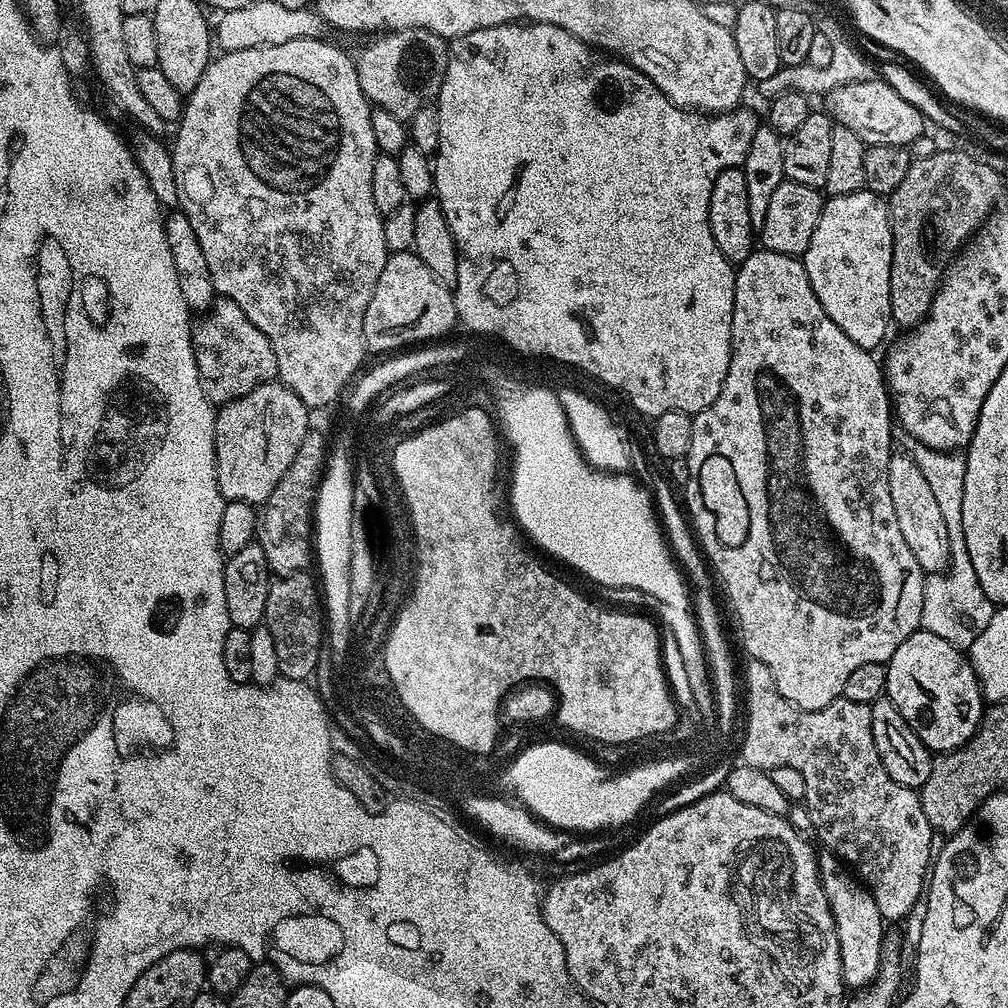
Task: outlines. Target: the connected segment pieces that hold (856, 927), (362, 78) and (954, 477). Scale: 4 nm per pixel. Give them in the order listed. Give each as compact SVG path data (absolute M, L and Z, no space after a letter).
M824 850L818 856L822 890L830 902L834 914L834 926L838 934L838 946L842 954L842 974L849 989L867 988L878 974L880 960L884 957L886 921L878 910L878 902L864 887L863 883L832 852Z
M398 28L380 35L375 37L377 40L373 44L368 44L361 50L360 56L355 57L358 86L362 86L362 94L369 105L390 110L390 114L394 114L394 118L399 120L411 121L412 116L418 114L418 110L440 92L442 78L448 72L449 41L425 28Z
M909 439L907 451L918 462L918 470L926 477L942 518L946 522L946 534L950 538L950 558L947 572L933 575L931 586L924 589L922 602L922 618L920 628L930 634L938 634L950 642L950 646L961 650L971 649L974 638L990 626L994 606L982 594L982 586L978 582L978 574L974 574L974 562L970 562L970 554L966 550L966 538L962 534L962 493L966 490L966 459L959 451L943 452L934 450L930 446L920 444L919 441Z

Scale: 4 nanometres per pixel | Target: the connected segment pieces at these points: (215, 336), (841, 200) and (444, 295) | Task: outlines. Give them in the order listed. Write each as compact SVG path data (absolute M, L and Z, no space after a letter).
M217 299L212 307L196 320L192 330L192 345L202 390L214 406L234 402L250 394L250 390L273 383L277 379L278 362L274 358L274 346L270 346L270 338L266 338L266 334L262 334L262 330L258 330L258 326L254 326L254 322L246 318L246 314L242 314L235 302Z
M861 190L825 199L818 226L814 226L814 238L810 238L810 246L802 259L806 278L810 278L810 286L814 286L818 302L822 302L822 310L830 314L838 330L842 330L850 342L876 350L889 339L892 223L885 197Z
M409 250L406 252L393 252L389 255L386 266L382 266L382 274L378 277L378 286L374 286L374 294L370 294L370 306L366 306L366 318L364 319L364 346L369 353L384 352L380 354L388 354L393 350L404 350L409 346L419 345L421 342L436 342L444 336L452 327L457 327L458 317L456 314L456 301L453 293L442 282L438 282L438 278L434 278L434 274L430 274L426 262L422 262L422 258L418 258L416 253Z

